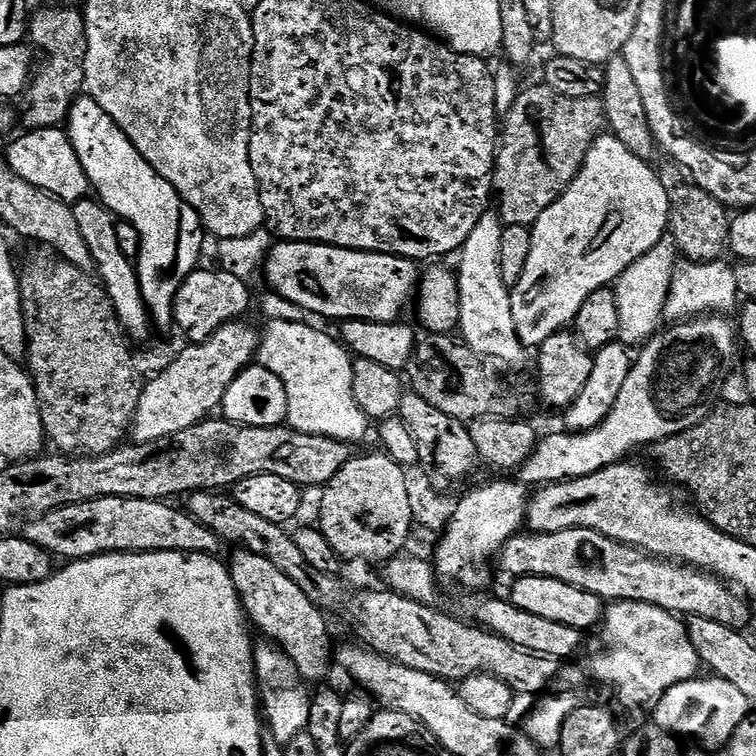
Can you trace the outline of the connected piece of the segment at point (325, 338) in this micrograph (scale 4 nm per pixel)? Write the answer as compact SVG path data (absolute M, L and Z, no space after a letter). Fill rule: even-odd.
M276 293L266 294L262 300L262 312L268 319L274 321L261 331L258 363L266 370L270 370L270 374L278 374L282 378L282 386L286 386L288 391L287 427L299 432L315 432L335 440L357 442L356 440L362 439L368 432L370 421L367 416L360 415L358 402L352 400L353 357L334 337L336 328L333 321L328 320L325 315L287 302Z

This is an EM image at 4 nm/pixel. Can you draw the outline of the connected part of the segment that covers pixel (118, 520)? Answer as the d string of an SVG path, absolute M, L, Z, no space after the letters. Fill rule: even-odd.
M103 496L97 500L87 500L77 504L67 504L44 512L28 521L22 529L25 540L34 542L52 553L53 557L65 556L65 561L85 560L91 556L105 556L111 552L183 552L216 556L222 541L214 530L206 530L183 507L175 508L175 503L129 496Z

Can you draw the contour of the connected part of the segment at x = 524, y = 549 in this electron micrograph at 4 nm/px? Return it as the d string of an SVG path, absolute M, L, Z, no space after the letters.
M585 528L517 534L504 543L498 553L499 560L509 577L558 578L558 582L578 586L605 602L636 600L685 617L714 618L741 630L747 629L752 616L749 601L720 577L686 564L649 556L645 549L611 540Z

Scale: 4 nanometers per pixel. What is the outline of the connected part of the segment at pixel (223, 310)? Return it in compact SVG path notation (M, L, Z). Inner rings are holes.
M195 270L182 282L177 298L173 303L175 327L185 336L188 344L206 342L222 326L239 321L248 308L248 287L245 281L221 270L202 272Z

